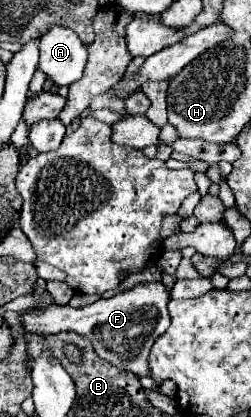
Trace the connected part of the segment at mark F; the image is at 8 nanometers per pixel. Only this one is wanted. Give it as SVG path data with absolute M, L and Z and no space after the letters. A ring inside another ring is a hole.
M144 283L136 285L124 293L114 295L112 299L98 299L92 305L74 309L70 305L58 307L50 305L44 309L28 309L24 319L24 329L38 335L50 335L60 331L76 331L84 337L88 337L96 349L96 353L118 367L124 367L136 375L150 375L148 373L148 351L154 345L154 341L170 327L170 315L168 315L168 301L170 301L170 289L164 283Z

